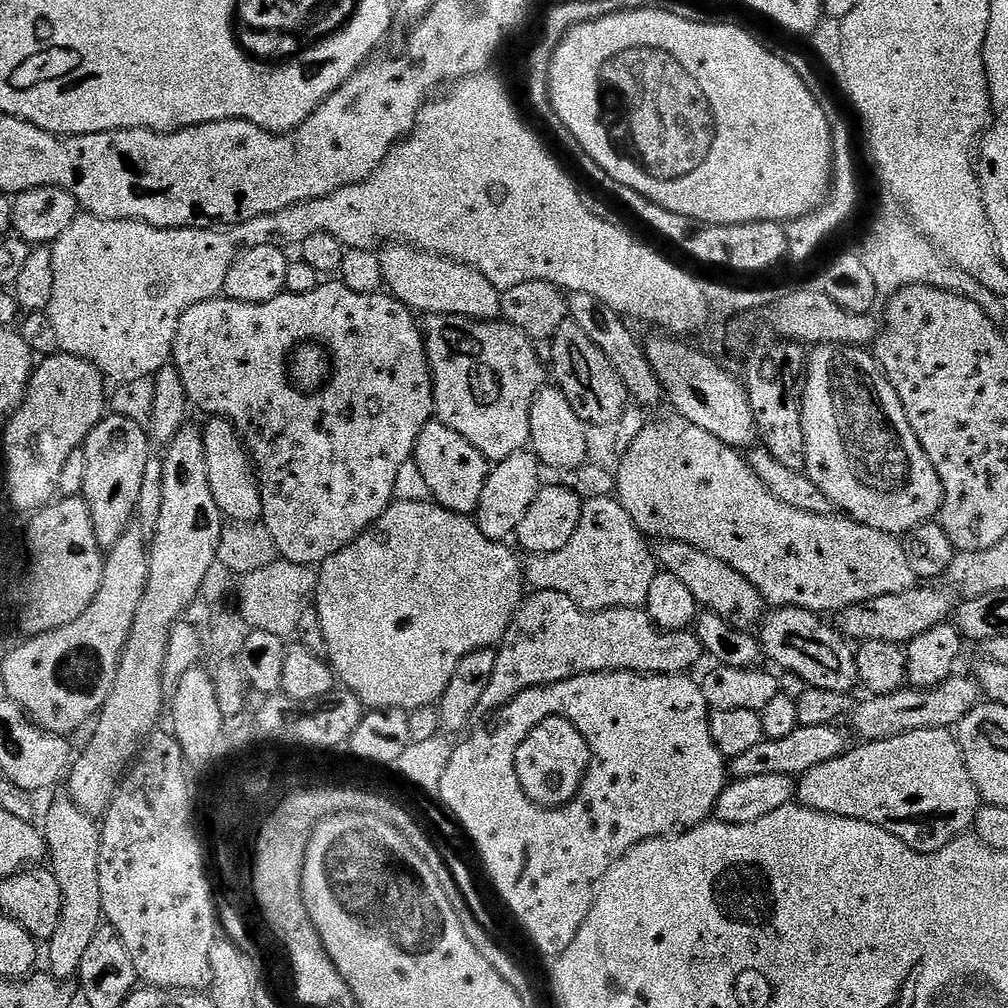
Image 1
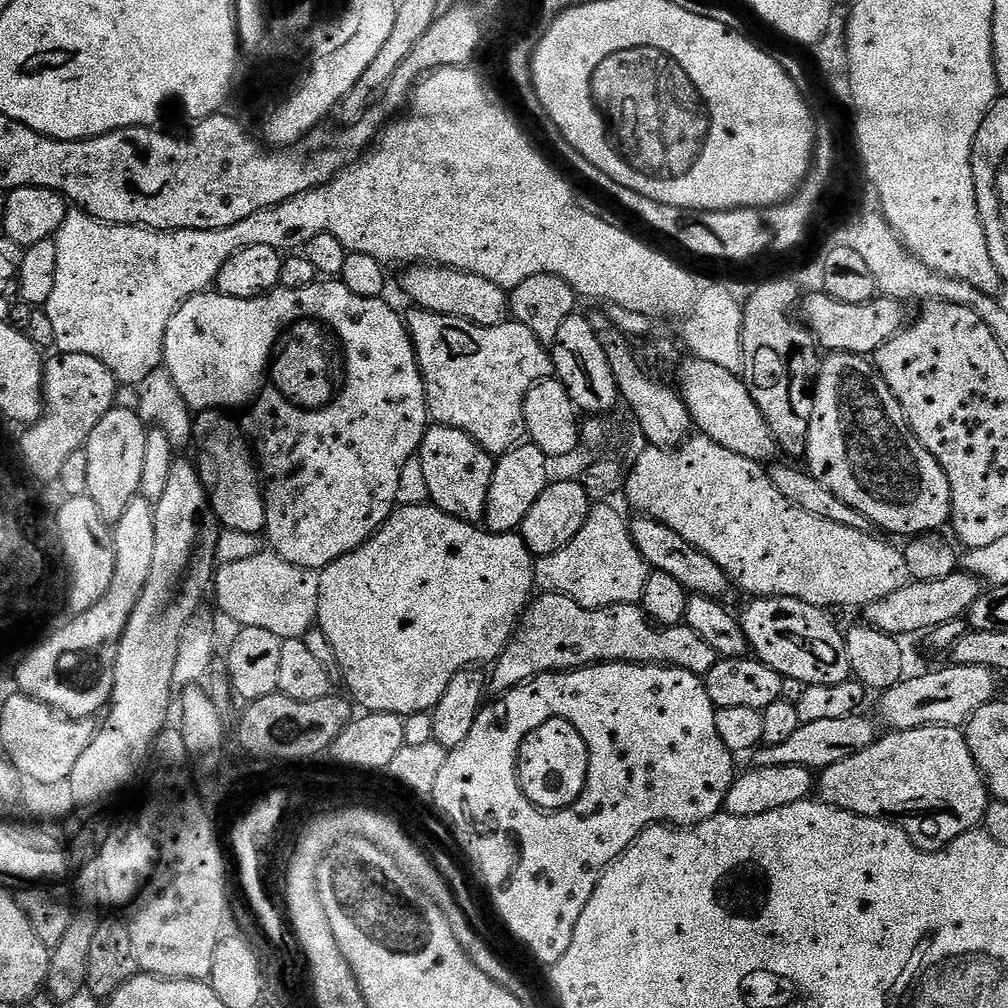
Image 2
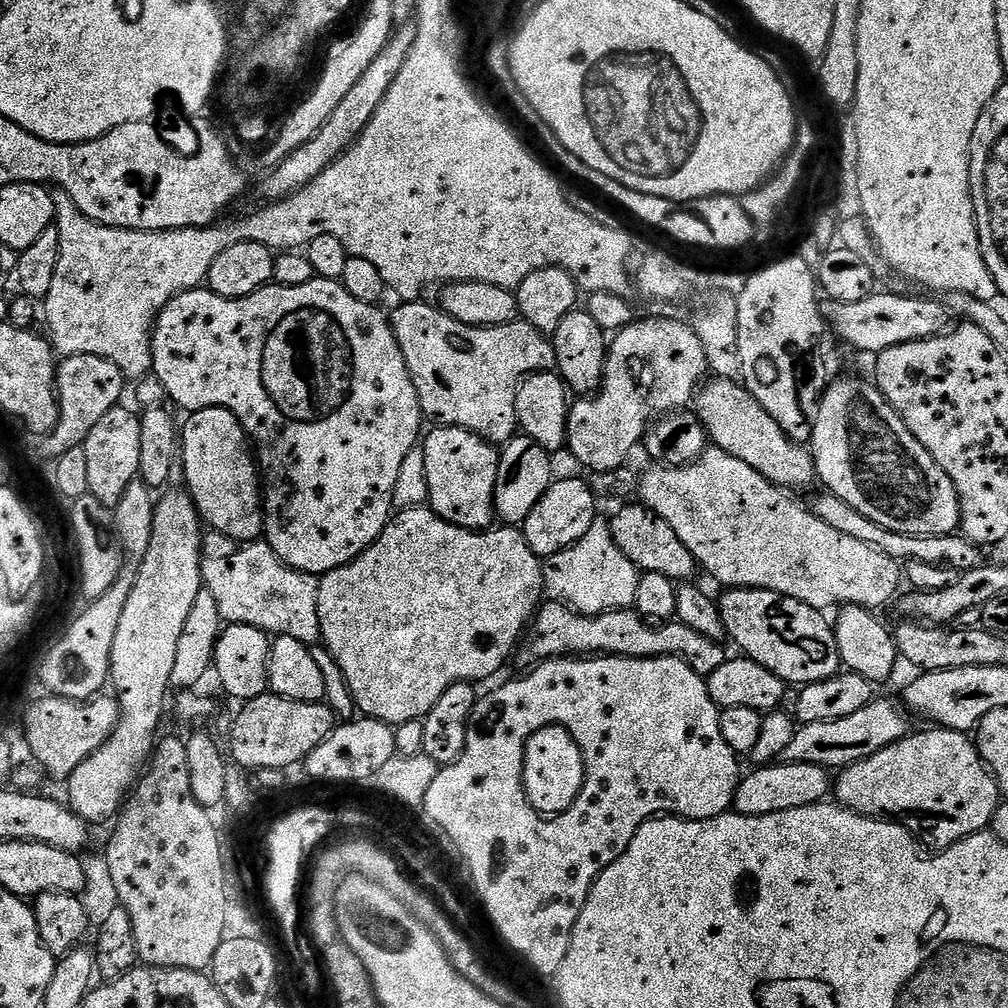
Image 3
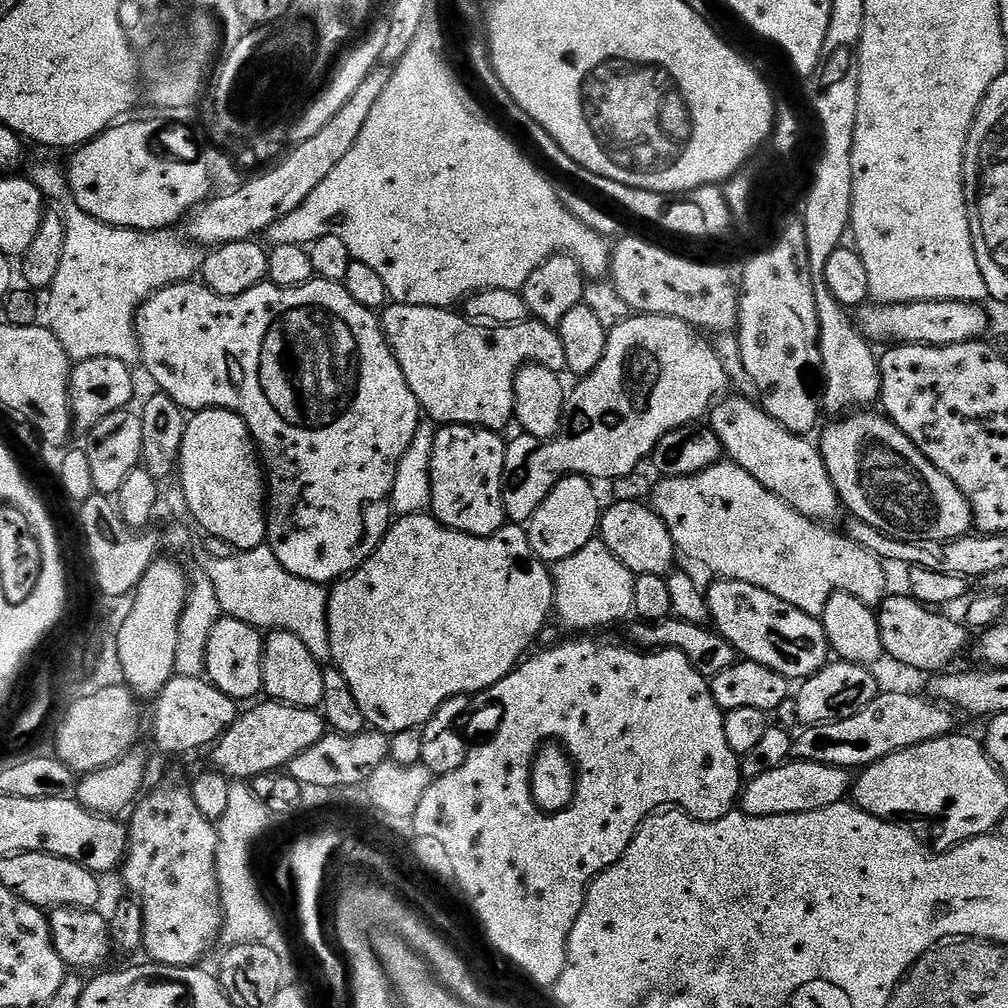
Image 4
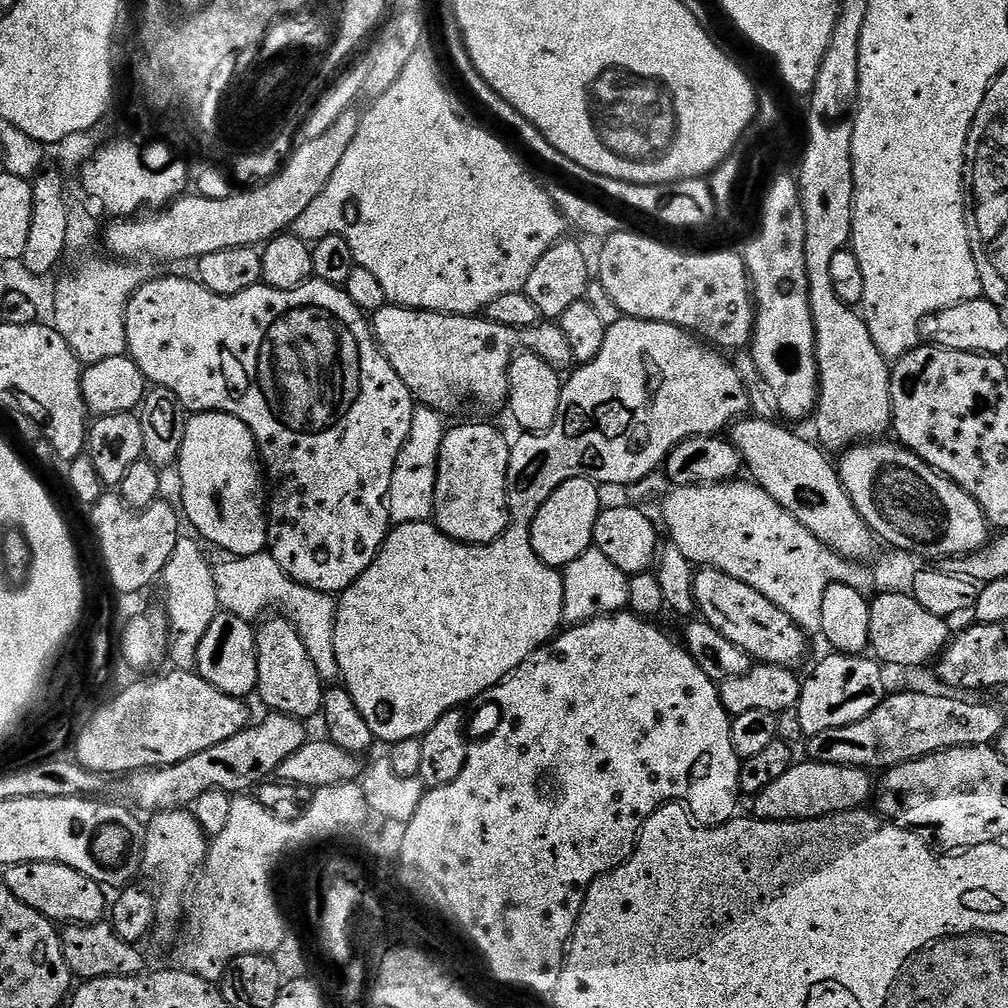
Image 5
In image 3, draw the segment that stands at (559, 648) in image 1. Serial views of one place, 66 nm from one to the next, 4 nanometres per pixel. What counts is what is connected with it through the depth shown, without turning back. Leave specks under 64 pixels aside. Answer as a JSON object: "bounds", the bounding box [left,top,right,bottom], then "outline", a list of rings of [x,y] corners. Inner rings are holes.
{"bounds":[518,602,724,678],"outline":[[[544,602],[537,608],[526,629],[526,635],[518,648],[518,660],[520,656],[521,662],[528,664],[524,666],[532,666],[537,662],[564,658],[569,654],[576,658],[588,658],[593,654],[678,656],[697,674],[706,678],[724,664],[724,646],[679,622],[649,622],[632,608],[619,608],[617,612],[604,612],[600,616],[584,616],[566,604]]]}

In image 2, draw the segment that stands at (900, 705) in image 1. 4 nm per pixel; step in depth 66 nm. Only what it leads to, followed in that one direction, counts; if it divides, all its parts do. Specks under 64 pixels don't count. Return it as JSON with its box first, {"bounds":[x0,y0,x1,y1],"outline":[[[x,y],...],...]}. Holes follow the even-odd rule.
{"bounds":[876,664,997,732],"outline":[[[952,664],[948,668],[940,668],[937,672],[927,670],[920,678],[902,679],[896,685],[881,691],[876,704],[876,712],[880,715],[879,723],[893,732],[905,732],[915,728],[960,728],[967,725],[968,719],[982,706],[997,699],[997,673],[991,668],[982,666],[966,666]]]}

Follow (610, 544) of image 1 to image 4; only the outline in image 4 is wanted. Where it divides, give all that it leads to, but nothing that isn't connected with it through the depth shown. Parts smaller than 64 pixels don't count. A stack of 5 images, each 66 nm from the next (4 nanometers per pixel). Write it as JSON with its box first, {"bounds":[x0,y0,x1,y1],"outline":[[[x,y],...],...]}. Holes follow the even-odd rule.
{"bounds":[551,540,636,630],"outline":[[[591,540],[578,554],[570,554],[570,558],[562,558],[557,564],[551,565],[552,585],[554,586],[555,611],[566,623],[576,630],[596,630],[603,624],[612,624],[624,615],[632,612],[634,602],[634,582],[636,577],[608,547],[599,540]]]}

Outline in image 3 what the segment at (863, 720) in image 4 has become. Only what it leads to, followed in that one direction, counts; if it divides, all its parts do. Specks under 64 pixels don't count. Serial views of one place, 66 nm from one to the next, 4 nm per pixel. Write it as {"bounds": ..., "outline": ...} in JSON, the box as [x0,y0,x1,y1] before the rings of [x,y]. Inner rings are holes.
{"bounds":[783,698,909,770],"outline":[[[876,698],[855,714],[846,714],[846,718],[800,724],[794,734],[794,742],[786,746],[783,759],[789,764],[820,764],[829,770],[840,770],[849,764],[870,758],[878,750],[909,735],[909,713],[897,701],[896,704],[892,700]]]}

